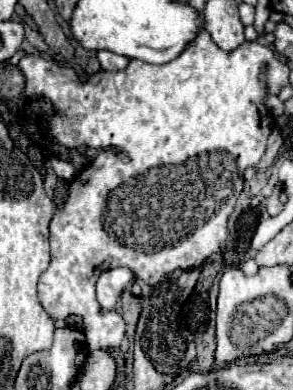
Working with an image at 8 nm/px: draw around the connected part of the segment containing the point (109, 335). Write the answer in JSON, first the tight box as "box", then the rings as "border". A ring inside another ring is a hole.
{"box":[19,31,277,349],"border":[[[201,31],[197,35],[197,39],[173,61],[165,63],[165,65],[147,65],[141,63],[139,59],[133,59],[123,71],[99,71],[95,75],[91,75],[91,79],[87,79],[85,83],[77,77],[77,73],[71,67],[59,67],[57,61],[53,59],[43,59],[39,55],[25,55],[19,61],[19,69],[25,75],[25,95],[27,97],[35,97],[41,95],[45,99],[49,99],[53,103],[55,113],[49,115],[49,127],[51,133],[55,137],[55,141],[63,147],[73,149],[79,146],[93,147],[93,149],[103,150],[90,164],[83,170],[75,181],[70,182],[67,201],[63,207],[59,207],[51,219],[51,267],[41,275],[39,279],[39,301],[43,305],[43,309],[51,315],[53,321],[57,319],[65,319],[69,315],[81,315],[85,329],[87,329],[87,349],[111,349],[111,347],[119,347],[123,337],[125,337],[125,321],[123,317],[115,317],[115,313],[101,313],[101,307],[97,305],[97,297],[95,297],[95,281],[99,279],[99,275],[107,269],[115,269],[115,267],[129,267],[135,271],[135,275],[139,279],[143,279],[149,285],[157,285],[161,281],[165,281],[165,277],[169,277],[175,269],[193,269],[199,267],[207,257],[211,257],[213,253],[217,253],[227,239],[227,219],[235,209],[235,201],[243,189],[243,171],[247,167],[257,165],[257,161],[261,159],[261,155],[265,153],[265,145],[267,145],[267,137],[271,133],[271,113],[265,107],[265,95],[267,93],[277,93],[275,91],[275,83],[273,79],[267,79],[265,85],[259,81],[259,71],[263,63],[273,63],[275,53],[273,49],[269,49],[267,45],[261,45],[257,41],[249,43],[245,41],[241,47],[237,47],[235,51],[227,53],[223,49],[219,49],[215,45],[215,41],[211,39],[211,35],[207,31]],[[119,151],[123,155],[123,160],[116,157],[115,152]]]}

